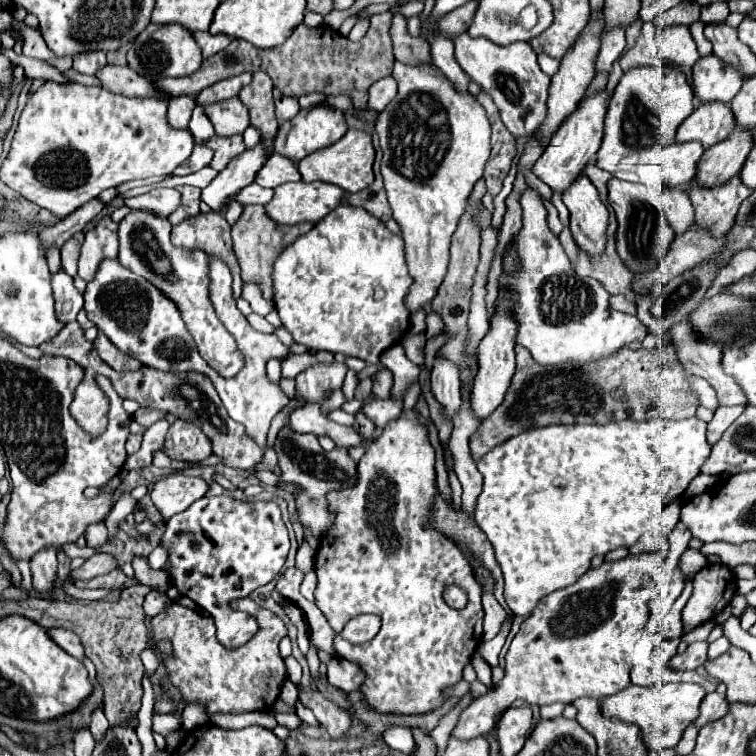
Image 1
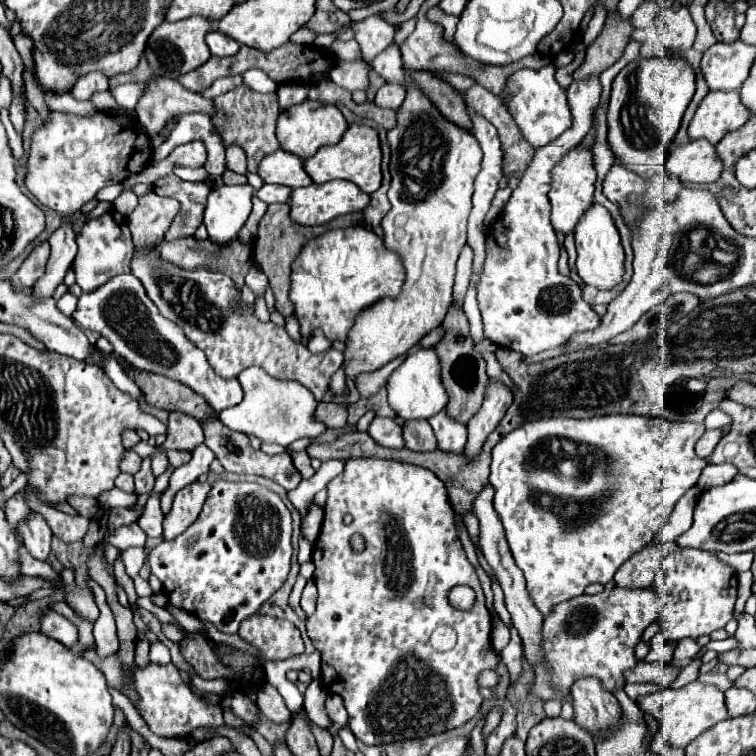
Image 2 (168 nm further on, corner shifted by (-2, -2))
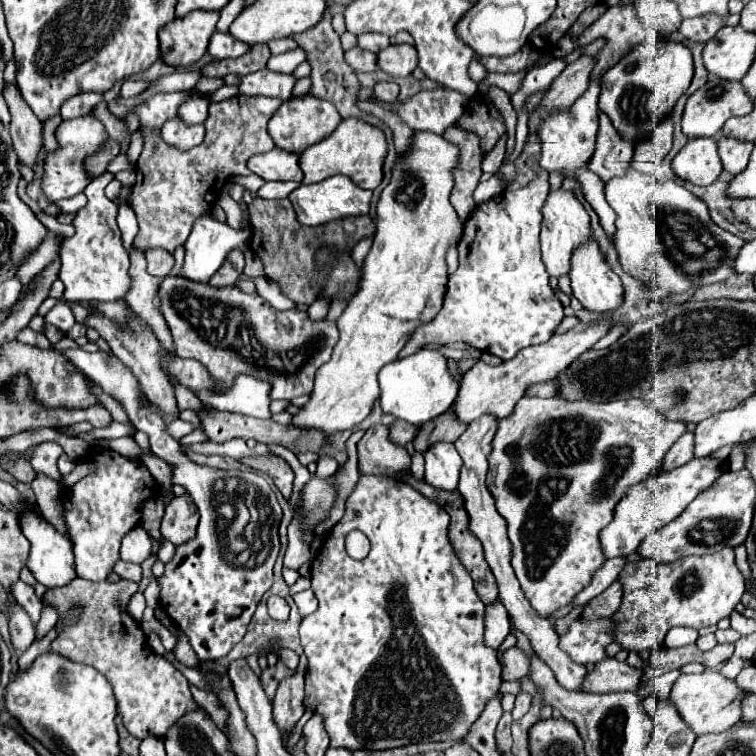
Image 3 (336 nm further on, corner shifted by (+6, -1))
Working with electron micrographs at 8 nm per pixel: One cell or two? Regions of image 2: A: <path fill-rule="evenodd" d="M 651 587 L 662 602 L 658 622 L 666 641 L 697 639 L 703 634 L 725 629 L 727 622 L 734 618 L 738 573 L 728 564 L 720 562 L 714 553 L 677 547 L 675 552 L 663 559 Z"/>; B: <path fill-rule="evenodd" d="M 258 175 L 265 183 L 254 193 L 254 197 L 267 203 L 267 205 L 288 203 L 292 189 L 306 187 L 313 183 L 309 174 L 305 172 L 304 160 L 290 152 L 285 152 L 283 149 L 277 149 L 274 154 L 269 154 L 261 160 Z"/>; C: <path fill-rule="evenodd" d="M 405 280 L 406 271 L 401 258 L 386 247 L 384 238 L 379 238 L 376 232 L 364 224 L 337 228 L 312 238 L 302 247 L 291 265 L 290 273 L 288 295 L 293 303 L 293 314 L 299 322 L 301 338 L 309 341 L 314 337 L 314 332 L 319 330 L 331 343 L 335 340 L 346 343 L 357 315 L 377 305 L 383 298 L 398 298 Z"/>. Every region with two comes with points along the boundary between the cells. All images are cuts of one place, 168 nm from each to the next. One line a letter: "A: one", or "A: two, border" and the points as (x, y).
A: one
B: two, border (265, 183), (284, 184), (292, 188)
C: one

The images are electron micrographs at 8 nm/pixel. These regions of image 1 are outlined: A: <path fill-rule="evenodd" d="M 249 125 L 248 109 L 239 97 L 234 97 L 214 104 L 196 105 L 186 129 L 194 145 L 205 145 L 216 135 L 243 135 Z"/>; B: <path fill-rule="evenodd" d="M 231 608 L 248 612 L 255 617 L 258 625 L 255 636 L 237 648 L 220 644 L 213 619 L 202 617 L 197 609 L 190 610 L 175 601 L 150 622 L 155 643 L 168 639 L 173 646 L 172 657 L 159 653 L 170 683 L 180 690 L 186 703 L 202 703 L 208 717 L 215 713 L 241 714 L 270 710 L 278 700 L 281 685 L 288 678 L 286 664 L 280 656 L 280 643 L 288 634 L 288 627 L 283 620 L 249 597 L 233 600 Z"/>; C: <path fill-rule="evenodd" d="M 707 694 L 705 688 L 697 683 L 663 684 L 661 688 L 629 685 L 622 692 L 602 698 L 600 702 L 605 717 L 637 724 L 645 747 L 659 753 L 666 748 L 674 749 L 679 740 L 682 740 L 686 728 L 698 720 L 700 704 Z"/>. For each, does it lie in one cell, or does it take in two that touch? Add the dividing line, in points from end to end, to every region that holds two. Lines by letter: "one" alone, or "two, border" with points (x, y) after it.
A: two, border (202, 105), (204, 114), (216, 134)
B: one
C: one

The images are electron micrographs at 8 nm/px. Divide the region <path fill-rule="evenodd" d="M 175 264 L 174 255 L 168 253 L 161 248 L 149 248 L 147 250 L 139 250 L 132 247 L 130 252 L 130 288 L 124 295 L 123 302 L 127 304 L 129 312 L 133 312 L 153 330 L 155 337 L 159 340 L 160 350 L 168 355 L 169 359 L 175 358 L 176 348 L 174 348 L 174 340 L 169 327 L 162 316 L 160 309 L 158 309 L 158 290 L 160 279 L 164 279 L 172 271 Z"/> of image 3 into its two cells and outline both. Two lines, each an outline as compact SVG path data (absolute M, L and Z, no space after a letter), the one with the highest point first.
M132 247L130 252L130 288L124 295L123 302L127 304L129 312L133 312L153 330L159 340L160 350L168 355L169 359L175 358L176 348L169 327L158 309L158 290L160 280L147 273L147 261L144 250Z
M149 248L144 250L144 254L147 261L147 273L153 277L158 277L159 280L164 279L172 271L175 264L173 254L161 248Z

